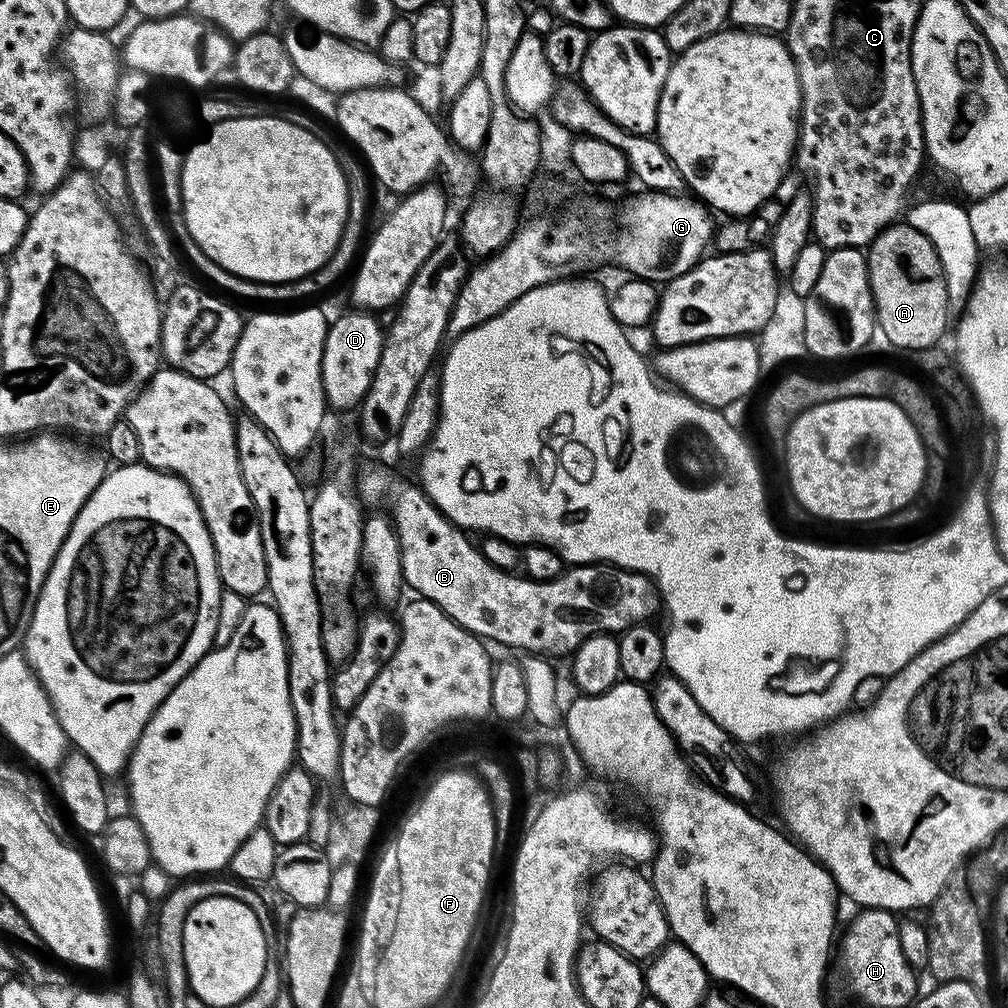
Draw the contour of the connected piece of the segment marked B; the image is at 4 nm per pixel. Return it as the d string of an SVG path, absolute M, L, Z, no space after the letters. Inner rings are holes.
M376 464L373 468L364 468L355 473L354 476L354 491L361 503L361 505L369 506L368 504L376 504L372 506L382 506L378 504L388 503L387 511L390 513L392 525L396 527L396 537L400 543L400 553L402 554L402 574L404 575L404 583L410 589L413 588L417 597L434 602L440 607L446 615L454 622L458 622L458 626L468 629L474 635L483 638L485 641L491 642L493 640L496 644L505 644L508 648L521 648L521 653L524 654L539 654L545 658L553 658L552 656L564 656L575 653L576 649L582 646L582 642L586 642L586 638L596 636L599 632L606 632L609 634L619 634L627 630L632 624L647 624L653 619L652 615L662 608L662 601L660 598L660 591L656 589L656 584L650 577L645 576L643 572L632 572L628 568L614 568L607 563L602 564L582 564L579 566L569 567L564 570L560 576L554 577L548 581L538 581L529 579L527 575L517 574L515 571L504 571L494 566L484 557L481 549L476 544L472 545L468 541L469 533L465 529L459 528L457 524L449 522L440 511L437 510L436 504L429 499L428 495L424 493L423 488L419 483L408 480L399 480L390 469L384 464Z

